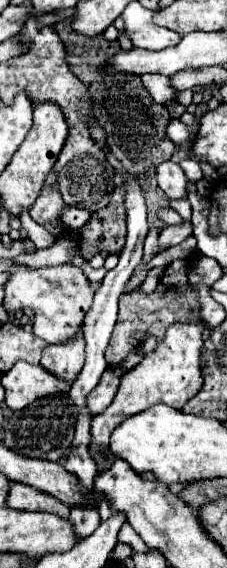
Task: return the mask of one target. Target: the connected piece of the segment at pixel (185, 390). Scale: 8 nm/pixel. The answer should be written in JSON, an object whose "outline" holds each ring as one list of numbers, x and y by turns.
{"outline":[[200,321,200,323,172,323,172,325,166,329,164,337,156,343,156,349,154,349,152,353,146,353,144,359,142,359,134,369,126,371,126,373,120,377,120,387,118,387,118,391,116,391,112,403,110,403,100,415,92,417,92,429,90,429,90,431,92,431,92,445,90,445,90,447,92,447,92,455,98,453,98,451,112,455,112,453,108,451,110,433,112,433,114,427,120,425,126,417,136,415,136,413,140,413,140,411,144,411,144,409,150,409,150,407,156,405,156,403,166,403,166,405,170,405,170,407,174,407,174,409,182,409,184,403,186,403,188,399,192,399,192,397,200,391,202,379,204,379,204,375,202,375,202,365,200,365,200,355,202,355,202,345,204,345,204,331,206,331,206,327,204,327,202,321]]}

